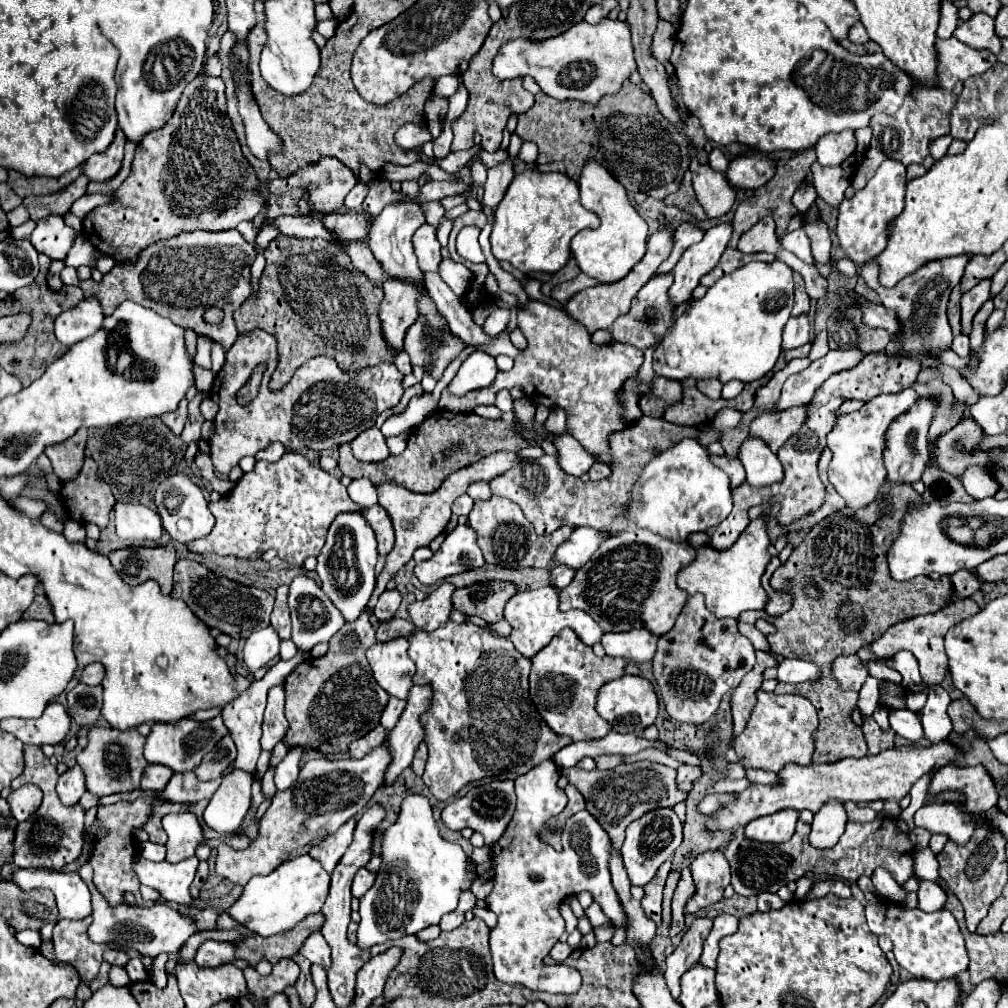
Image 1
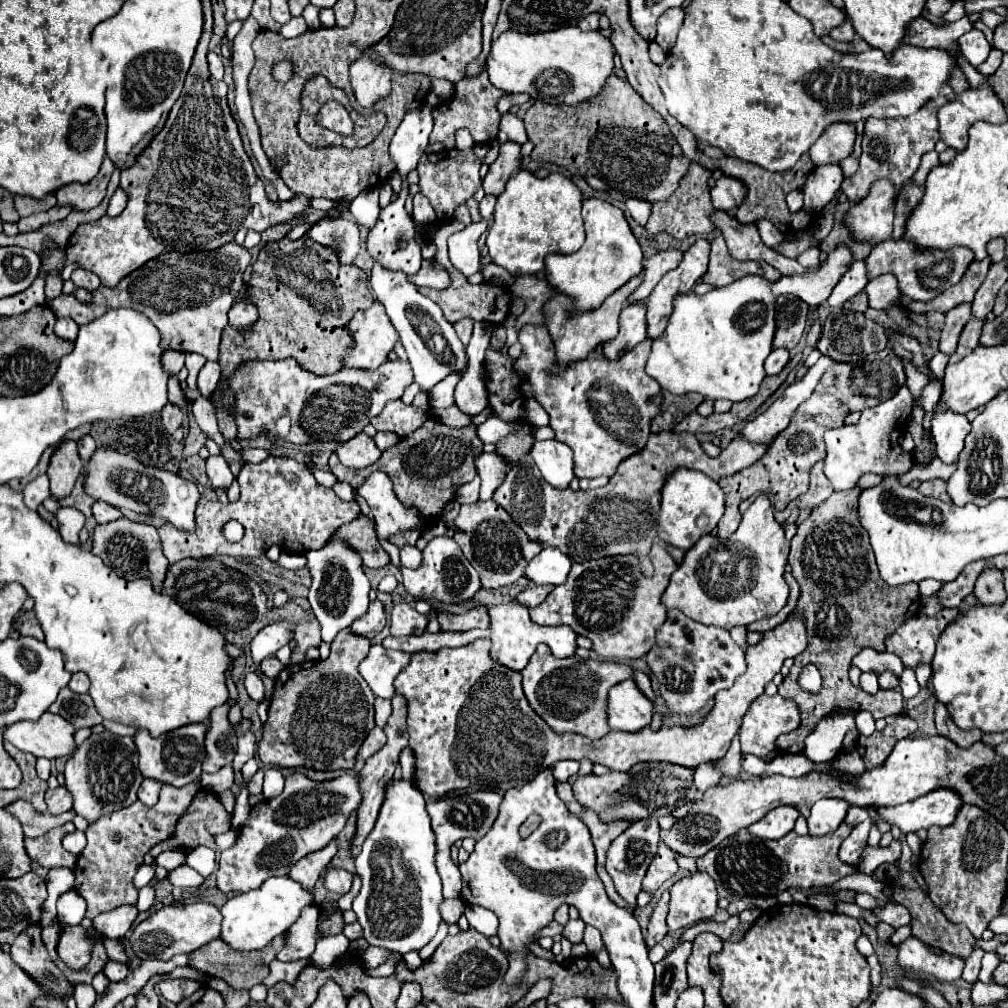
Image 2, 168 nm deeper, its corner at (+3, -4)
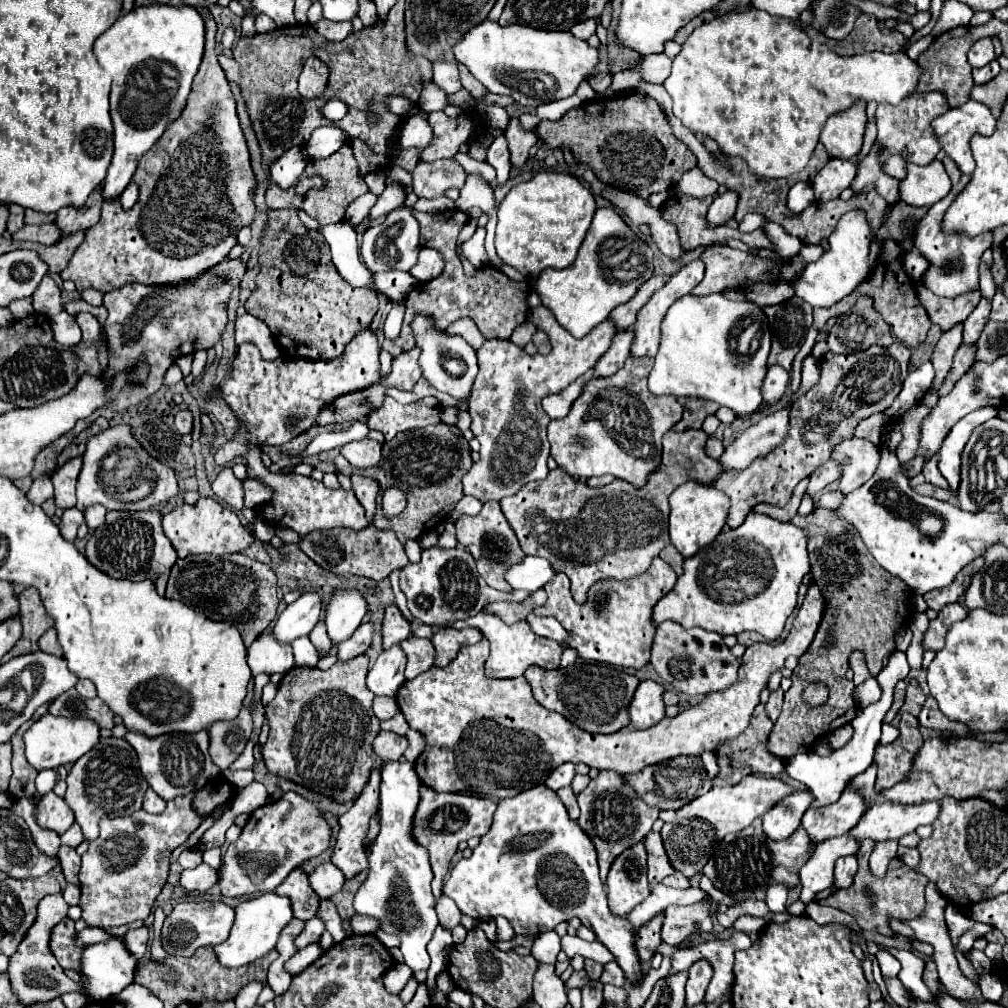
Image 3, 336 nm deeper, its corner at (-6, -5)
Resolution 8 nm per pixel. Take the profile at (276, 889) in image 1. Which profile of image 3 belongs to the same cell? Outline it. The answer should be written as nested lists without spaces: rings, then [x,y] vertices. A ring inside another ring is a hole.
[[[266,892],[258,898],[252,900],[244,900],[236,906],[236,922],[230,930],[230,936],[226,942],[214,946],[216,958],[222,966],[226,968],[238,968],[238,966],[246,966],[258,958],[262,958],[264,954],[268,954],[278,940],[278,934],[282,932],[282,928],[292,920],[292,910],[290,910],[290,900],[282,898],[274,892]]]

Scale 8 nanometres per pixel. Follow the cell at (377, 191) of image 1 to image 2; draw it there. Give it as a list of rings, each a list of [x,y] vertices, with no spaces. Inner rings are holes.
[[[451,149],[451,151],[439,151],[439,153],[431,153],[431,155],[423,155],[417,171],[419,171],[419,187],[421,193],[431,201],[437,217],[441,221],[449,221],[453,211],[465,203],[469,197],[473,197],[473,193],[481,187],[483,179],[479,175],[481,169],[481,161],[473,155],[473,149]]]

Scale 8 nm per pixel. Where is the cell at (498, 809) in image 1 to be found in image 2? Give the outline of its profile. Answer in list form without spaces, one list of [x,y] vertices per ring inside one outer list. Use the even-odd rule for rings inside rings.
[[[475,791],[475,793],[467,793],[465,797],[447,797],[447,799],[439,799],[433,803],[427,803],[427,813],[431,817],[431,825],[433,831],[437,835],[437,869],[441,871],[443,877],[443,893],[445,899],[455,899],[461,895],[461,873],[459,873],[459,865],[453,863],[449,849],[457,839],[465,839],[465,837],[473,837],[473,839],[481,839],[485,837],[485,833],[493,827],[497,815],[499,815],[499,805],[503,801],[501,793],[495,791]]]

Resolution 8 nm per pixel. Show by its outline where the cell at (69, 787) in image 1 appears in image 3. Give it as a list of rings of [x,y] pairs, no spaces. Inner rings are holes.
[[[48,792],[38,800],[34,818],[40,828],[54,830],[56,834],[64,834],[74,824],[74,814],[70,814],[66,802],[54,792]]]

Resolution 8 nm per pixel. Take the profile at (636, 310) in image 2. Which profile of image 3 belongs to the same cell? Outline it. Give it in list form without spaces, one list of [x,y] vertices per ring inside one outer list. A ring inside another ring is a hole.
[[[630,330],[616,334],[610,348],[606,350],[606,354],[602,354],[598,364],[594,366],[594,378],[606,378],[606,376],[616,374],[616,370],[622,368],[626,358],[630,356],[630,342],[632,342]]]

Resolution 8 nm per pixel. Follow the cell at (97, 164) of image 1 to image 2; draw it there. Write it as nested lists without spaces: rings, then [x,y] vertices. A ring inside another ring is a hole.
[[[105,157],[101,171],[97,173],[97,177],[93,177],[93,181],[69,183],[69,185],[63,185],[61,189],[57,189],[57,203],[71,205],[73,209],[83,209],[83,211],[97,207],[105,197],[105,189],[107,189],[107,183],[109,183],[113,171],[115,171],[113,161],[109,157]]]

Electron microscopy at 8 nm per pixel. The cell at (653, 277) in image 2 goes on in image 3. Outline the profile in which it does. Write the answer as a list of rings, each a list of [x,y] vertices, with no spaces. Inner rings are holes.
[[[652,276],[648,282],[644,282],[644,284],[640,286],[638,294],[636,294],[630,302],[618,306],[618,310],[612,310],[612,314],[610,314],[608,320],[614,324],[616,332],[624,332],[624,330],[632,328],[638,310],[640,310],[640,308],[650,300],[650,296],[652,296],[658,288],[662,288],[662,286],[666,284],[666,280],[668,280],[668,276],[662,276],[662,278]]]

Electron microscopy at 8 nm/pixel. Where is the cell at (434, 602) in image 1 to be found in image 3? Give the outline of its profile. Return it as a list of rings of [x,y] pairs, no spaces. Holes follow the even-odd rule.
[[[394,604],[386,606],[382,620],[382,648],[386,650],[408,636],[410,636],[410,624],[402,618],[400,610]]]

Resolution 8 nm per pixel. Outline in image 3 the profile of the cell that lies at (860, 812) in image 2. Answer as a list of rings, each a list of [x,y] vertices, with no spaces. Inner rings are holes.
[[[870,839],[859,840],[860,850],[856,854],[858,858],[858,872],[856,878],[852,882],[850,888],[846,890],[836,890],[836,894],[828,896],[828,900],[822,900],[824,906],[832,906],[838,908],[842,912],[848,912],[856,918],[858,926],[862,930],[878,930],[882,936],[894,936],[892,928],[890,928],[890,920],[912,920],[918,918],[924,911],[924,886],[926,886],[926,878],[922,878],[922,874],[918,874],[916,870],[908,868],[902,858],[896,856],[894,862],[890,862],[888,872],[884,878],[876,878],[868,865],[870,853],[874,849],[876,842]]]

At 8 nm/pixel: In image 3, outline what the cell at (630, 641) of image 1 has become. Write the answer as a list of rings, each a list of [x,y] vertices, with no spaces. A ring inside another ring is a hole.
[[[532,612],[528,614],[526,622],[530,624],[530,630],[536,634],[536,636],[544,636],[544,638],[550,638],[550,640],[556,640],[556,642],[564,642],[566,640],[566,632],[562,630],[562,626],[554,620],[554,618],[546,618],[546,616],[534,616]]]

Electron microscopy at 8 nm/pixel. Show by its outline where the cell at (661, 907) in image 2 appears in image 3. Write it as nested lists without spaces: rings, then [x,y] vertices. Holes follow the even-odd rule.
[[[656,914],[646,926],[642,926],[634,936],[634,948],[640,958],[640,962],[650,962],[656,948],[662,944],[662,938],[658,938],[658,930],[662,928],[662,914]]]

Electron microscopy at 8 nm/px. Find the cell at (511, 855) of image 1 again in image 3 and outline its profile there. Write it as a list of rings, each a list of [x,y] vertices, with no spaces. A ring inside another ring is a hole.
[[[534,786],[524,790],[512,798],[500,800],[494,812],[494,824],[486,836],[480,838],[480,844],[472,850],[470,858],[462,858],[452,868],[448,880],[444,882],[444,894],[456,902],[462,914],[470,918],[488,918],[488,916],[504,916],[516,934],[540,934],[546,930],[554,930],[556,924],[568,922],[578,916],[586,928],[590,928],[598,942],[602,942],[614,956],[618,966],[624,970],[628,980],[640,980],[642,968],[638,956],[634,954],[634,930],[626,926],[626,918],[614,918],[606,906],[606,892],[602,880],[598,876],[596,864],[596,848],[578,830],[576,822],[570,822],[566,808],[558,802],[556,792],[550,788]]]

